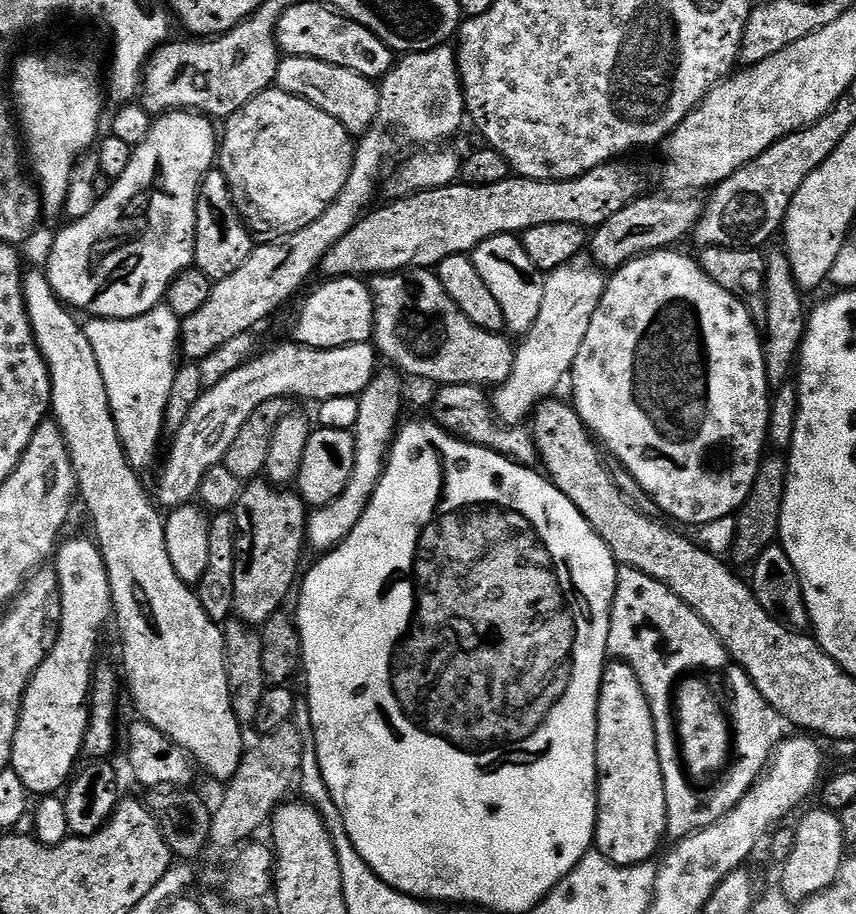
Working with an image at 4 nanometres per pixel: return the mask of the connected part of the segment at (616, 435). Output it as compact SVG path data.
M680 250L648 252L645 256L639 256L638 259L631 260L629 264L624 264L611 273L612 281L608 285L603 285L600 305L597 306L590 321L586 339L578 350L578 358L574 358L574 366L570 373L573 396L571 399L588 431L594 434L595 439L605 449L608 447L624 463L621 464L623 471L635 478L637 489L641 493L644 491L665 512L663 515L669 521L681 520L684 524L716 524L727 516L728 519L735 517L754 486L760 461L766 455L770 385L766 374L762 336L757 324L750 318L746 306L738 302L734 294L722 290L722 286L718 286L716 280L711 280L693 257L691 260L690 257L676 251Z

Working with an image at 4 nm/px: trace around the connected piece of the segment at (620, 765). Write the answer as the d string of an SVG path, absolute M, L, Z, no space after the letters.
M623 662L609 663L604 670L604 681L600 683L600 705L596 711L596 771L595 851L623 868L649 863L660 843L666 840L666 790L648 699L634 670Z

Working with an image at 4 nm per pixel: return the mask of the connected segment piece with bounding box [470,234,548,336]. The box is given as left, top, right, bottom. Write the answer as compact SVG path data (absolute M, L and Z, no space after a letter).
M515 234L494 235L494 237L486 239L477 245L470 255L478 274L482 275L482 280L486 282L486 286L489 287L490 292L502 307L505 327L510 332L512 330L518 334L517 336L527 335L529 329L535 324L538 314L540 314L548 283L546 283L547 277L545 273L540 272L534 262L531 261L523 241Z

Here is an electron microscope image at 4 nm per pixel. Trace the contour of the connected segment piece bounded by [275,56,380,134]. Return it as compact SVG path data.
M284 56L278 66L275 87L318 106L318 110L326 110L326 114L337 120L349 134L367 132L376 120L380 105L380 90L373 81L362 74L354 74L354 70L346 70L318 58Z

